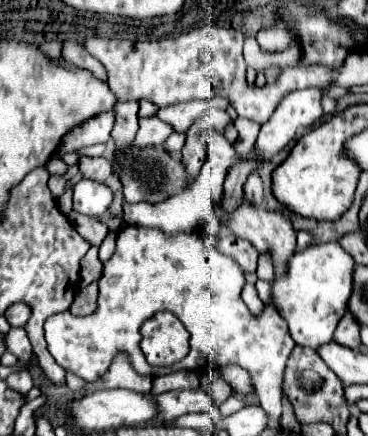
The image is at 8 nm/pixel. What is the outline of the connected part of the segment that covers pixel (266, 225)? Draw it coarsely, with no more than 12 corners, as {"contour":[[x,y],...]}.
{"contour":[[215,205],[219,225],[271,253],[275,275],[295,251],[289,215],[253,207]]}

